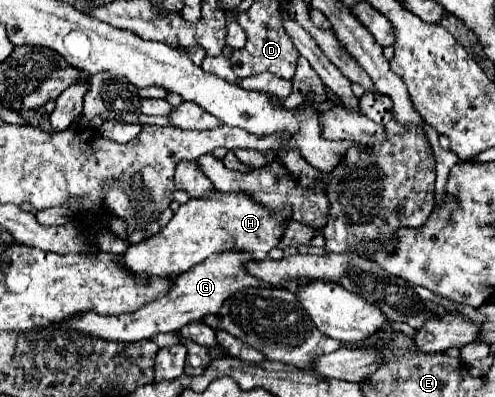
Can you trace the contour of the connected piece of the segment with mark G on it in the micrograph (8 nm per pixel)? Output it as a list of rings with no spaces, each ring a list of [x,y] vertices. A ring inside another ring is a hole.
[[[216,253],[208,257],[208,261],[202,261],[200,265],[192,267],[188,273],[182,273],[174,279],[172,289],[146,305],[142,305],[134,313],[122,313],[122,315],[98,315],[98,313],[82,313],[80,317],[74,317],[72,321],[64,321],[64,325],[52,325],[54,329],[76,329],[84,335],[92,337],[104,337],[108,341],[142,341],[150,339],[156,333],[164,331],[180,331],[184,325],[192,321],[200,321],[206,315],[218,313],[220,305],[232,297],[236,291],[248,289],[248,287],[270,287],[268,283],[256,279],[246,271],[246,263],[254,261],[250,253]]]

